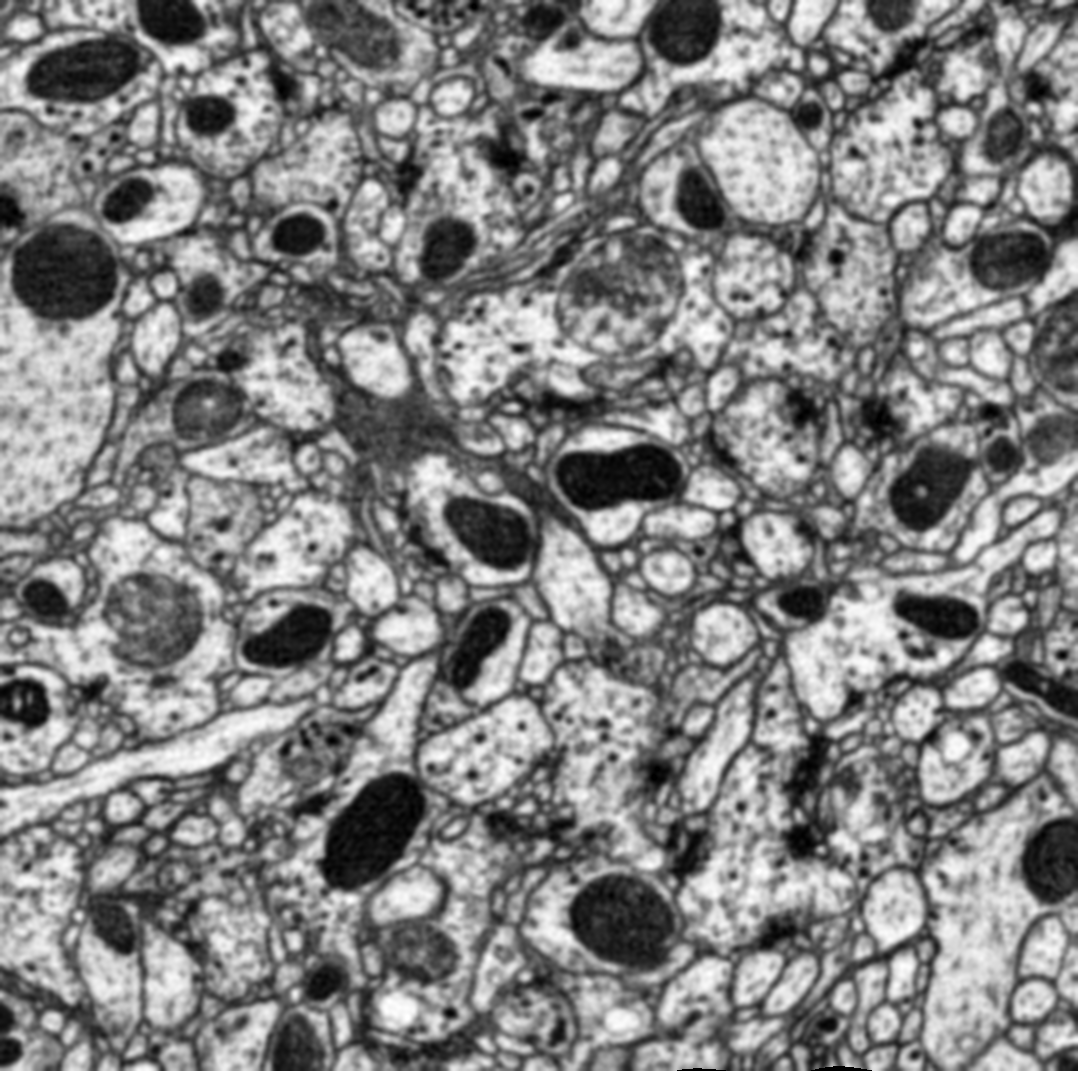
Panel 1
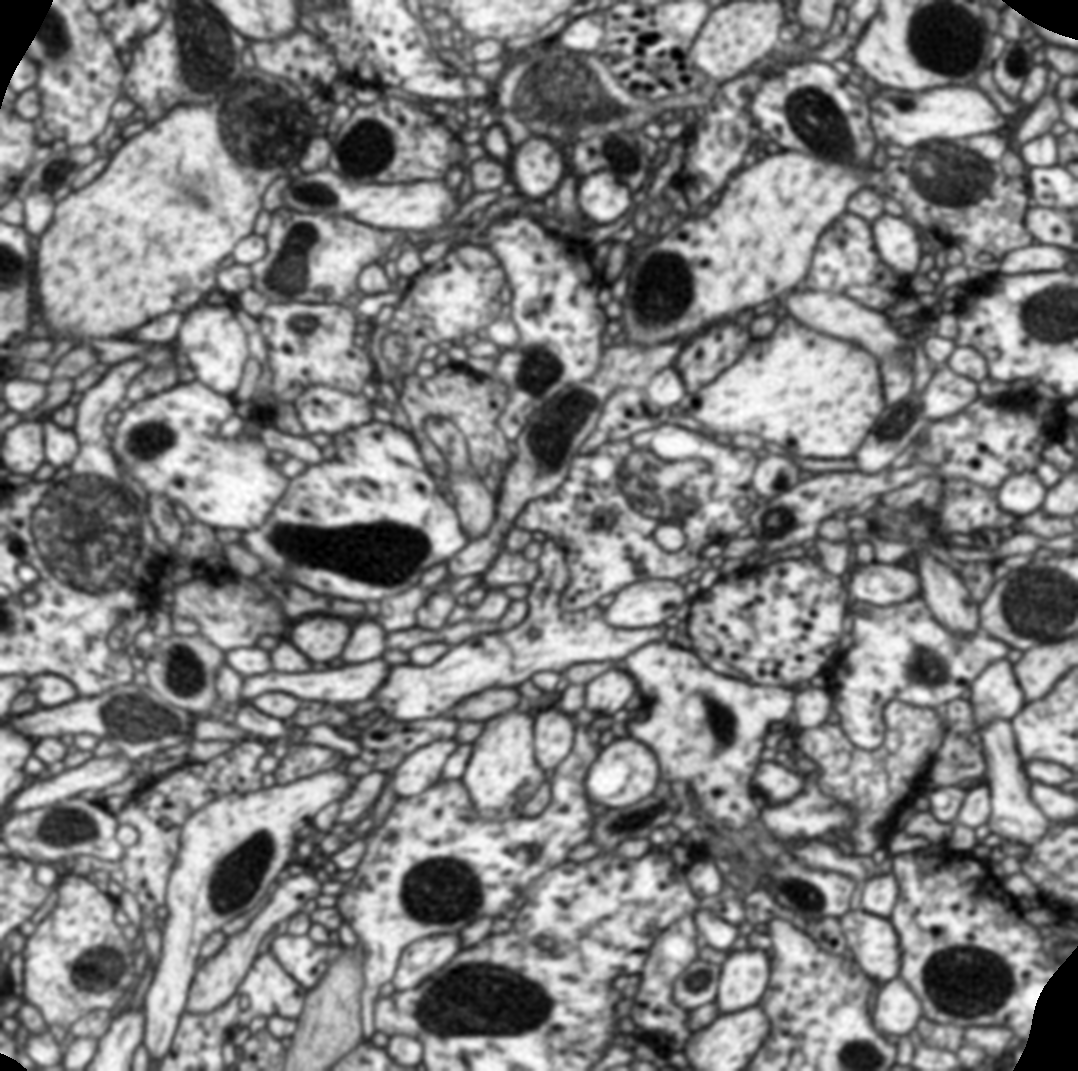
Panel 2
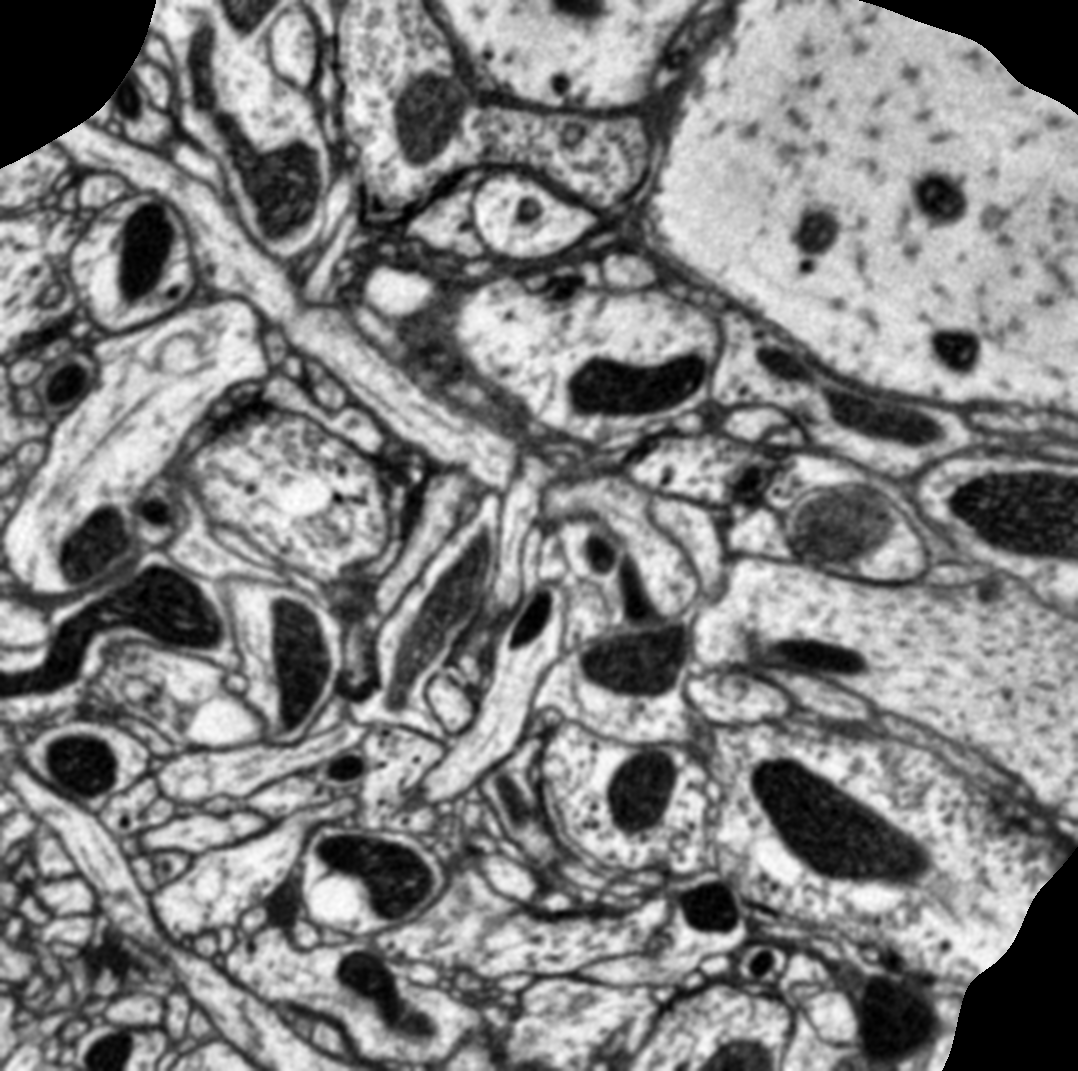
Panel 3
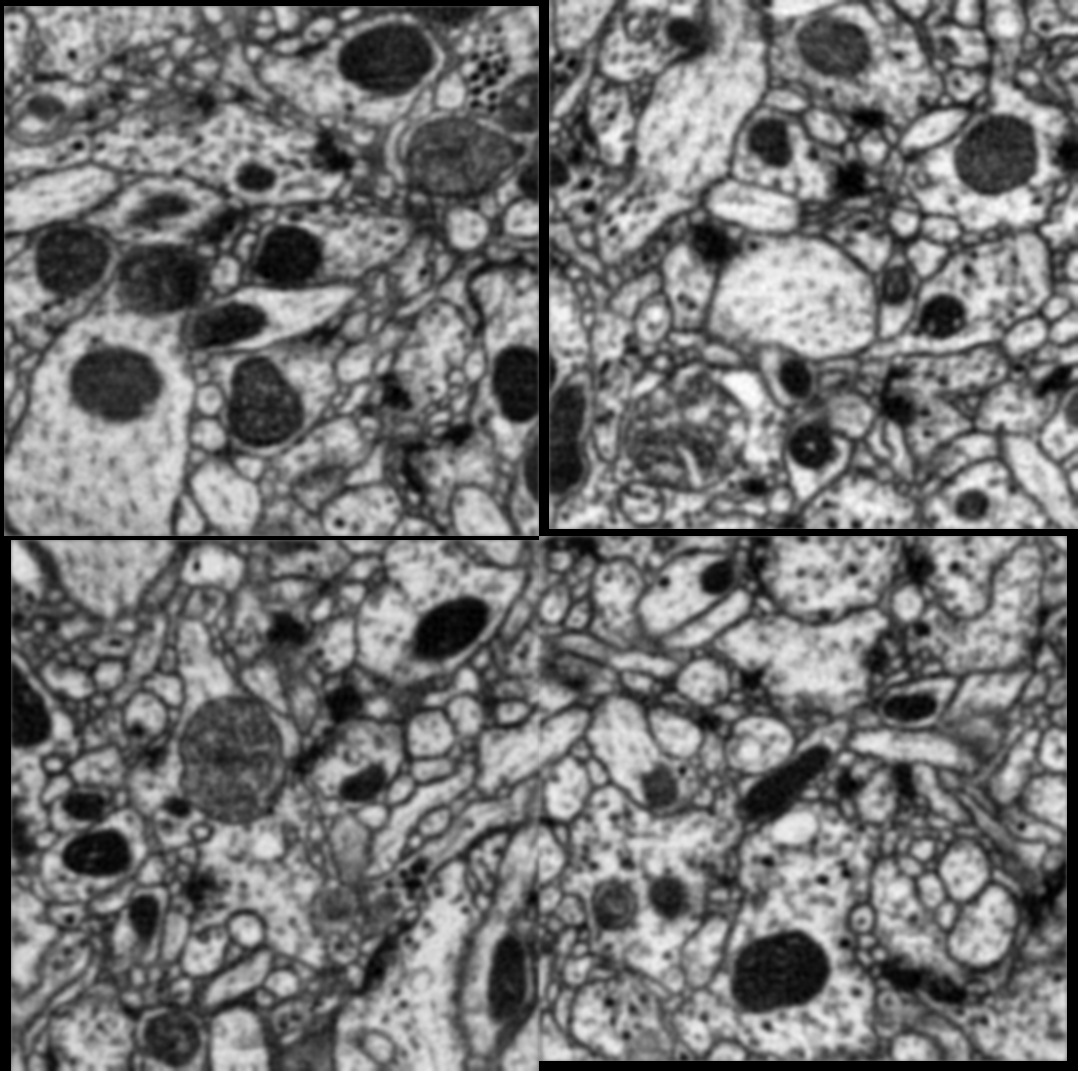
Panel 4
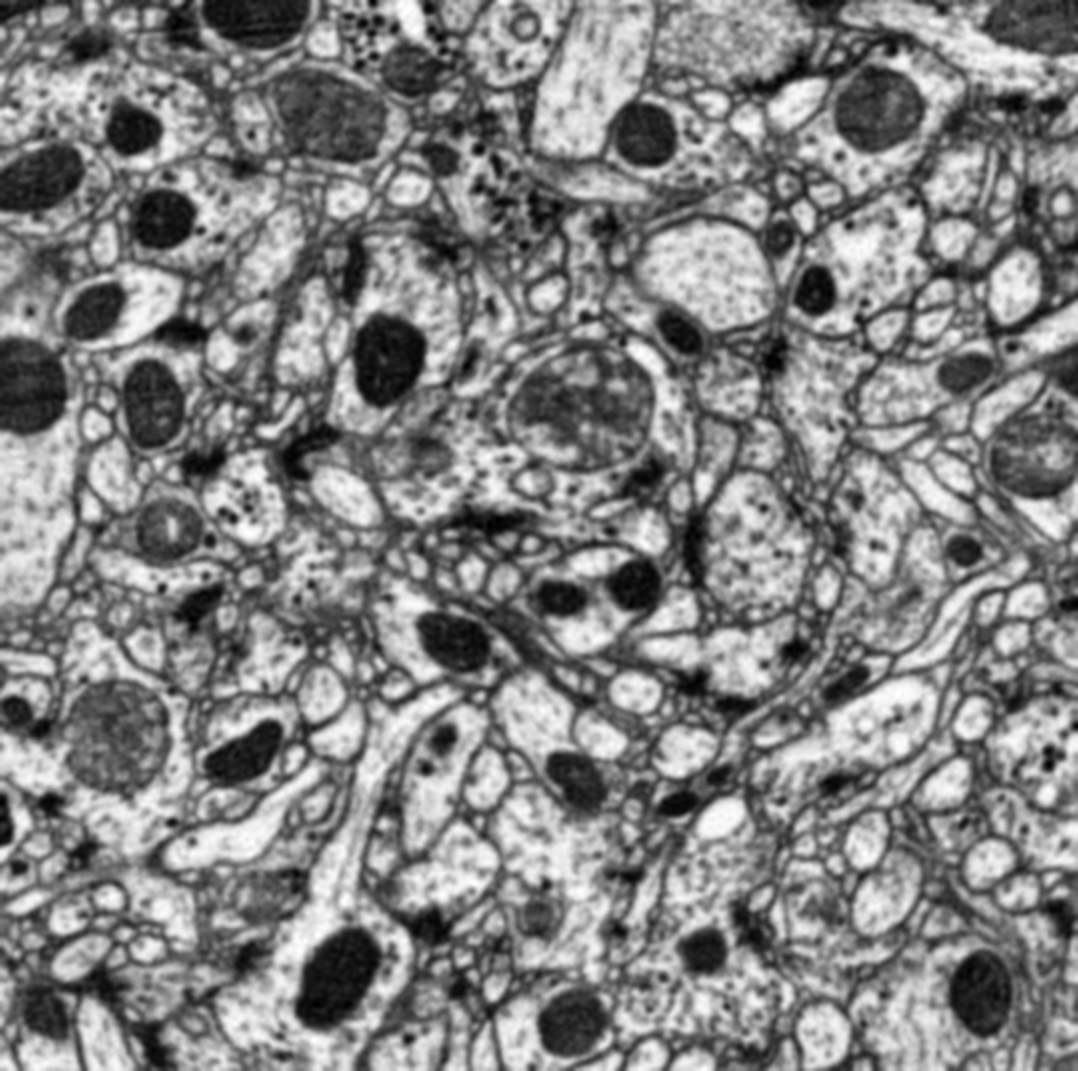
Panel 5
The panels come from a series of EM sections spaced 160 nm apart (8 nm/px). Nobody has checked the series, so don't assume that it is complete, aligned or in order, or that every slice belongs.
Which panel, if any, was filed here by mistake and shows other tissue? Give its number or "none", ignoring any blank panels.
3

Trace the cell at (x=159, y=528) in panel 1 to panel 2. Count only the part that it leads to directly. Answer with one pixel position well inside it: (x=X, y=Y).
(x=171, y=528)

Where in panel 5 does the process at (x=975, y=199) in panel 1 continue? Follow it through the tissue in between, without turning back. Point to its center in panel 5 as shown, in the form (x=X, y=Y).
(x=939, y=291)

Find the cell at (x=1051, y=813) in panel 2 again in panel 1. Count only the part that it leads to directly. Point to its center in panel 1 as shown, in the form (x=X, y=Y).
(x=862, y=643)

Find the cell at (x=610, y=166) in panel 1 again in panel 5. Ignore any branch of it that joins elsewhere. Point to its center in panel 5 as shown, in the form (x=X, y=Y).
(x=547, y=295)

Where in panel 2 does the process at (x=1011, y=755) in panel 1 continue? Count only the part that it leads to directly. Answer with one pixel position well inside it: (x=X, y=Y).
(x=896, y=1010)

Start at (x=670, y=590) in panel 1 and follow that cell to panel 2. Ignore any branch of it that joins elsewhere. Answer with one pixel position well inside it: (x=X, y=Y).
(x=607, y=693)

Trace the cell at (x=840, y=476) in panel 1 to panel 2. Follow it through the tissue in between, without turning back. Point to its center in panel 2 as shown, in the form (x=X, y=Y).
(x=813, y=704)

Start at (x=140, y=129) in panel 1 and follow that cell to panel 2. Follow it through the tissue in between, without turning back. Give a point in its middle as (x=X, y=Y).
(x=316, y=160)

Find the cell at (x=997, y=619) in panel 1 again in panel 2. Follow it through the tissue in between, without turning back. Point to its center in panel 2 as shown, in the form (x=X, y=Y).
(x=879, y=895)

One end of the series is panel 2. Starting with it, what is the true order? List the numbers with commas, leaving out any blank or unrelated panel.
2, 4, 5, 1

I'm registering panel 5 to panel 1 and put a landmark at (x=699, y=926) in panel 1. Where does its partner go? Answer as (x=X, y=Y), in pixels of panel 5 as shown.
(x=644, y=1013)

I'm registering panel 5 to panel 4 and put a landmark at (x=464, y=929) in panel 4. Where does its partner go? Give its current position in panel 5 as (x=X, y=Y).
(x=349, y=936)

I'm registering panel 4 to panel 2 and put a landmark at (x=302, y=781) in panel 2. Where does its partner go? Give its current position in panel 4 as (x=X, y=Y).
(x=501, y=876)

